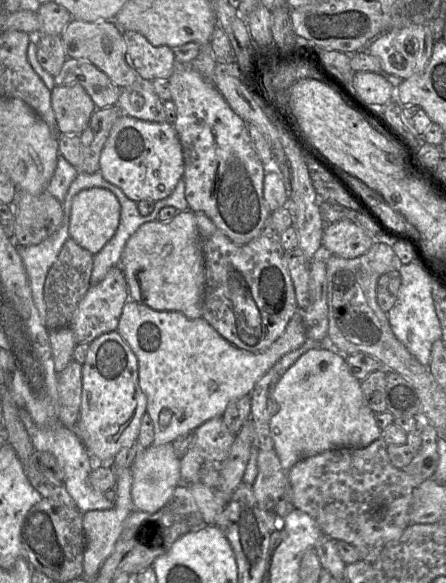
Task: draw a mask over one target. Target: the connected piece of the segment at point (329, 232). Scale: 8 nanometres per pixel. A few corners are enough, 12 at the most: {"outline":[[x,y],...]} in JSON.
{"outline":[[349,220],[325,224],[322,248],[352,259],[373,238]]}

